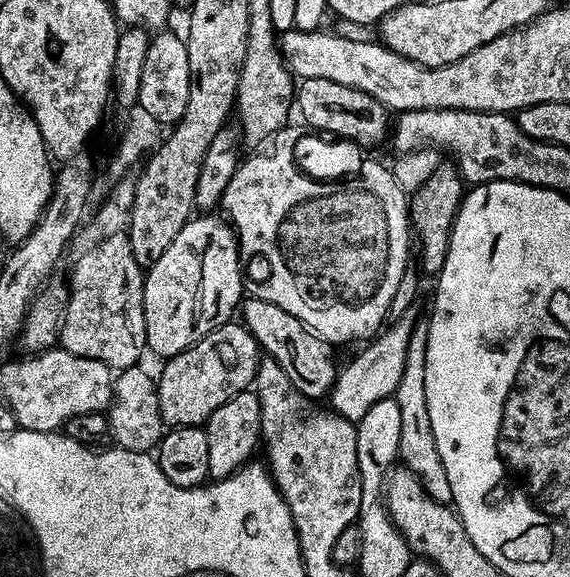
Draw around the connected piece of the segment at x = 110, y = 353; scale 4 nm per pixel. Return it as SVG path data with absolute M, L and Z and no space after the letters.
M103 209L76 230L68 245L70 293L58 339L58 344L73 355L97 359L113 371L138 366L139 356L147 349L143 306L145 273L137 259L133 259L131 241L124 227L123 219Z

